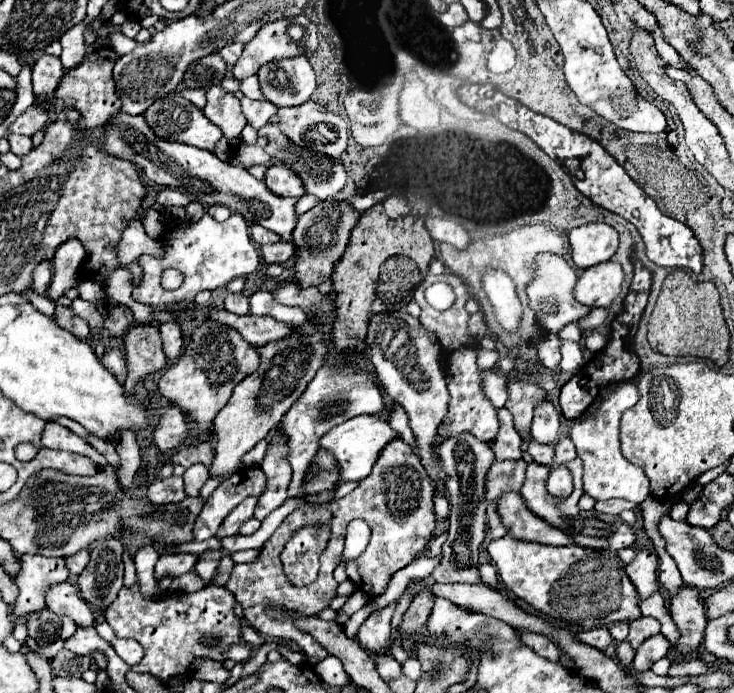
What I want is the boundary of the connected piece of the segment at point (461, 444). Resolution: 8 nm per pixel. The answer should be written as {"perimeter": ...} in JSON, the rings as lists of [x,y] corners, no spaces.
{"perimeter":[[[457,436],[447,438],[441,448],[439,456],[447,468],[447,494],[451,502],[449,514],[449,538],[443,544],[443,560],[431,574],[437,582],[461,582],[461,584],[477,584],[481,582],[479,576],[479,546],[485,540],[487,532],[487,500],[485,500],[485,474],[489,472],[491,464],[495,462],[495,454],[489,444],[475,440],[473,436]]]}

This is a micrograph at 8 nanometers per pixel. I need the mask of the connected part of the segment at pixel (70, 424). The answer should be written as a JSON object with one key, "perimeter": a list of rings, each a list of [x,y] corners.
{"perimeter":[[[59,416],[59,418],[53,418],[53,422],[57,422],[57,424],[61,424],[61,426],[65,426],[65,428],[69,428],[71,432],[75,432],[77,436],[81,436],[81,438],[85,438],[85,436],[93,436],[91,432],[87,432],[81,424],[77,424],[75,420],[69,420],[69,418],[65,418],[65,416]]]}

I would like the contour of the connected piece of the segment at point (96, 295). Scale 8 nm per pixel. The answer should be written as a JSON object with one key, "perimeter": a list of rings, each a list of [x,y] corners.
{"perimeter":[[[81,280],[79,282],[79,296],[83,300],[89,300],[89,302],[99,302],[105,298],[105,292],[103,292],[103,286],[91,282],[91,280]]]}

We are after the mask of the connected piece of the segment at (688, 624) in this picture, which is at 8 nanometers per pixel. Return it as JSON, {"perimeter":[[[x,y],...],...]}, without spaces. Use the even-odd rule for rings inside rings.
{"perimeter":[[[685,584],[679,586],[677,594],[671,598],[671,616],[681,632],[679,644],[673,648],[673,652],[697,650],[707,624],[707,618],[703,620],[703,612],[705,608],[701,604],[699,590]]]}

